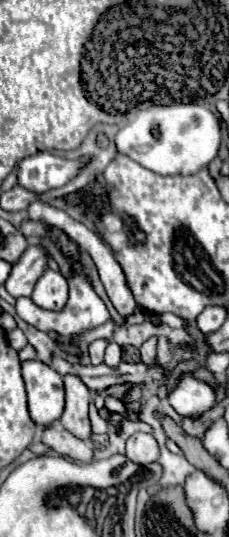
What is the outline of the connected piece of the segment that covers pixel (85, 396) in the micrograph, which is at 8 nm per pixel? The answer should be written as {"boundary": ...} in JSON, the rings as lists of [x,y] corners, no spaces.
{"boundary":[[[64,375],[64,387],[66,387],[66,409],[60,419],[62,427],[80,439],[88,439],[92,435],[88,419],[90,389],[76,375]]]}

